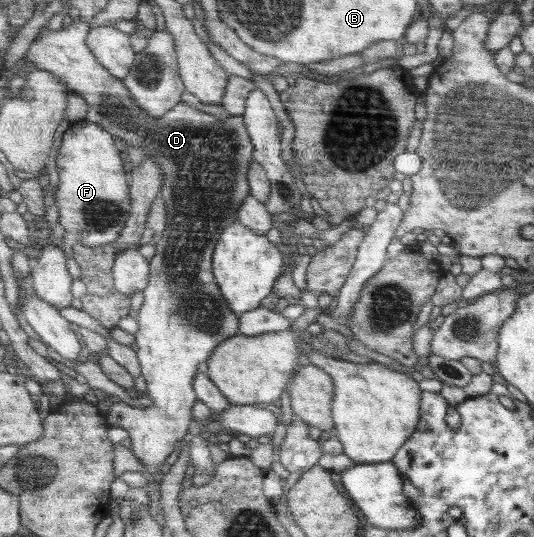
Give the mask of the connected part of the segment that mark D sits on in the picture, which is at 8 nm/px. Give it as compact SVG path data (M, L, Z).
M80 20L73 21L69 27L55 33L45 26L45 32L33 40L26 51L28 63L25 67L28 67L28 70L53 72L53 75L59 77L69 87L69 91L85 99L89 106L85 120L99 124L110 134L121 137L128 147L141 146L145 156L151 156L164 173L164 183L159 196L166 207L166 227L162 232L163 237L156 244L155 255L148 261L150 280L143 291L143 304L137 312L138 316L135 317L138 321L138 330L134 333L139 347L137 354L140 372L147 383L144 395L150 397L153 403L148 408L137 408L115 400L107 409L110 426L127 431L126 443L139 462L145 466L143 475L155 476L159 479L157 473L163 473L161 469L169 453L175 449L173 445L177 445L185 437L191 423L191 407L194 407L199 400L194 391L194 379L198 374L197 365L207 362L221 342L238 334L238 315L230 310L216 282L215 273L212 271L212 255L215 253L216 243L220 241L221 233L224 232L225 227L233 225L237 217L236 210L251 193L248 167L253 161L255 147L244 127L242 115L232 115L225 120L219 120L207 112L181 102L181 107L173 107L161 118L148 117L133 102L124 81L113 77L108 68L103 67L93 55L87 44L90 30L88 23Z

